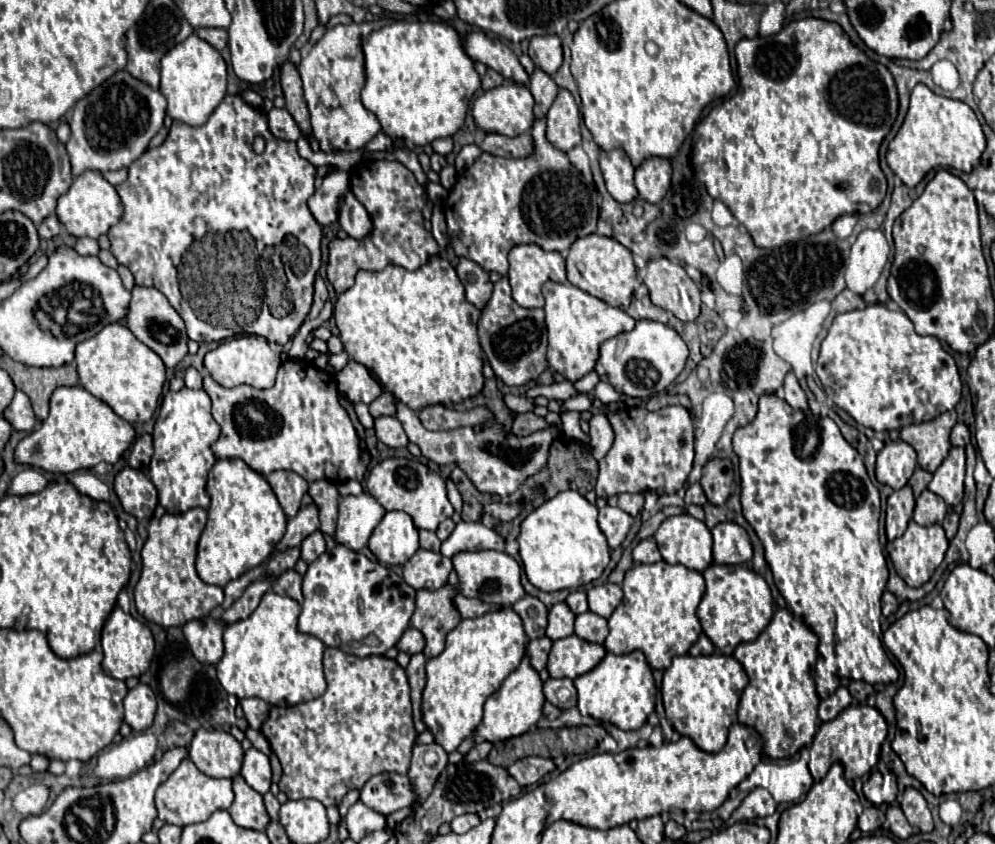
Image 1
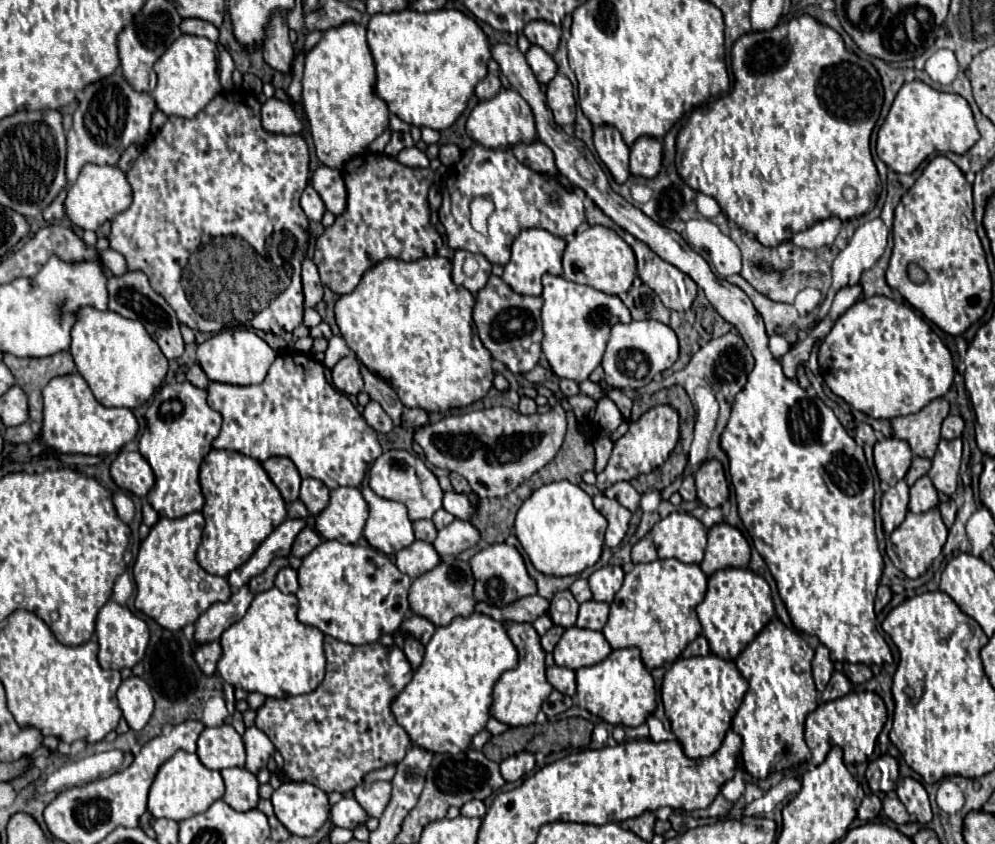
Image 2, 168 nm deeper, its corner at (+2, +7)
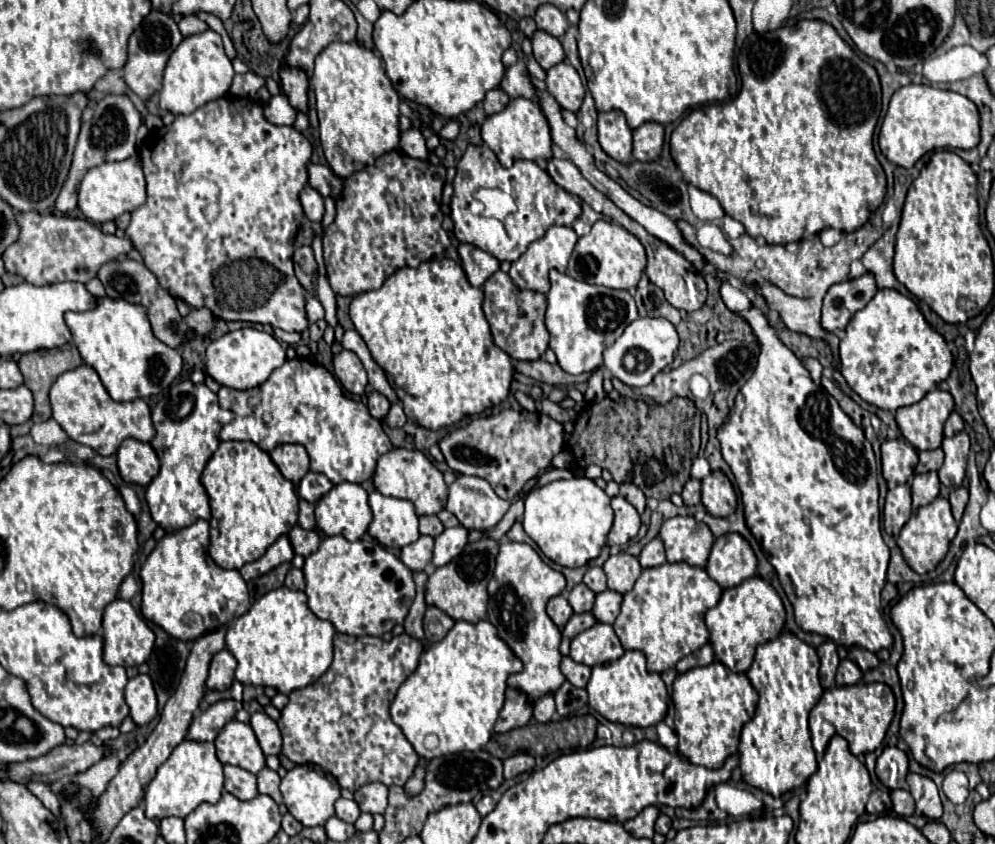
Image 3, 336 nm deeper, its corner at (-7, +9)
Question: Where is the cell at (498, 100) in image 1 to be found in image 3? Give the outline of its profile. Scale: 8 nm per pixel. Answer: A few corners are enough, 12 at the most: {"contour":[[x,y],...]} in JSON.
{"contour":[[510,99],[482,123],[504,167],[552,157],[540,105]]}

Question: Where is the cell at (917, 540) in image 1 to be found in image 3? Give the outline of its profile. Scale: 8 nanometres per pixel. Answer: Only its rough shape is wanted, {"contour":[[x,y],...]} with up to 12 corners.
{"contour":[[948,499],[918,507],[897,538],[920,575],[946,557],[958,525]]}

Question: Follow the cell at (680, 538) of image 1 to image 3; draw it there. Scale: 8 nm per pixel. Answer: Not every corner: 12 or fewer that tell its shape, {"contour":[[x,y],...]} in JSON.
{"contour":[[672,517],[660,529],[670,563],[706,567],[714,535],[704,521]]}

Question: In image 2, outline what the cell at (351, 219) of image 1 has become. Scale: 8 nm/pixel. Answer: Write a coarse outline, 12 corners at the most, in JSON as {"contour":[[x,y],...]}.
{"contour":[[321,165],[311,185],[327,211],[341,215],[347,207],[341,171]]}

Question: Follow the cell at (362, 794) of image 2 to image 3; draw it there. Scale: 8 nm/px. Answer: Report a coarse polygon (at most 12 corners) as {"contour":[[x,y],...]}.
{"contour":[[384,783],[362,785],[354,801],[364,813],[384,813],[388,787]]}

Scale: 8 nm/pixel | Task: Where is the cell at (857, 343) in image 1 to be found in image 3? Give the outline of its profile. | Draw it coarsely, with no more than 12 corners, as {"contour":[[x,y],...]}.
{"contour":[[880,289],[838,349],[842,377],[892,413],[954,369],[912,299]]}

